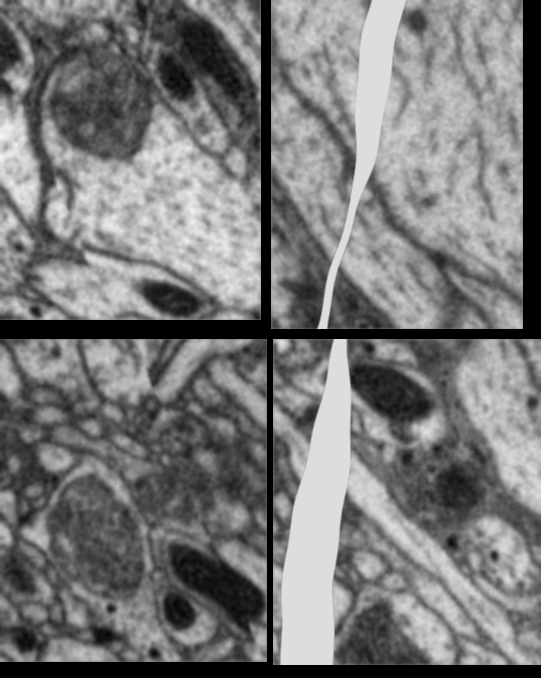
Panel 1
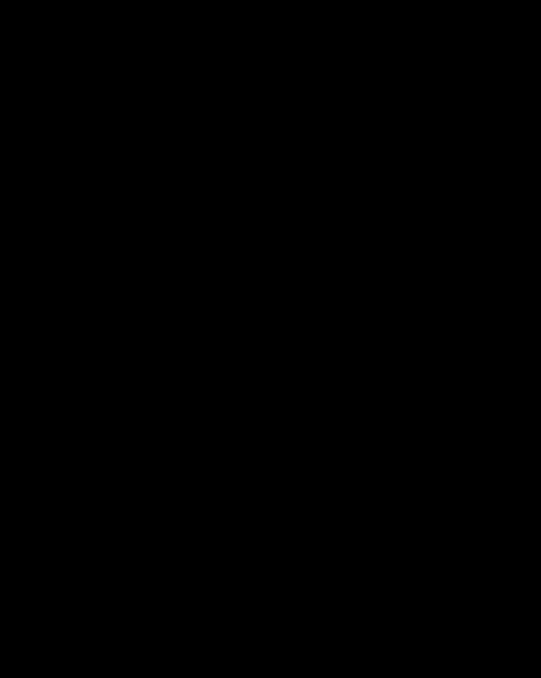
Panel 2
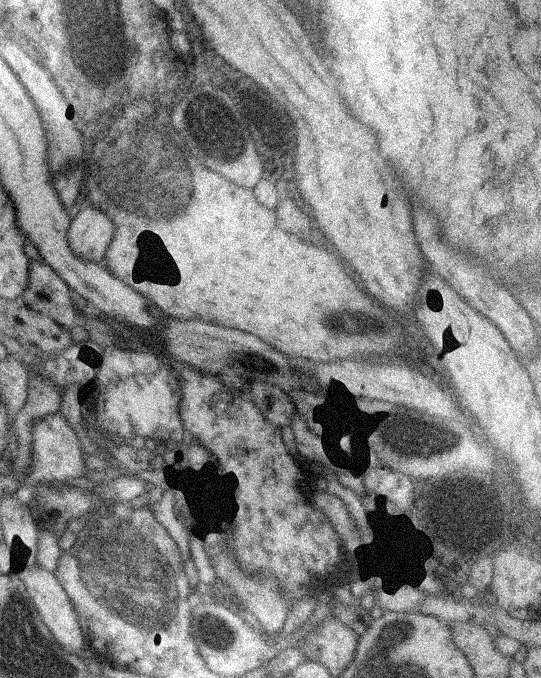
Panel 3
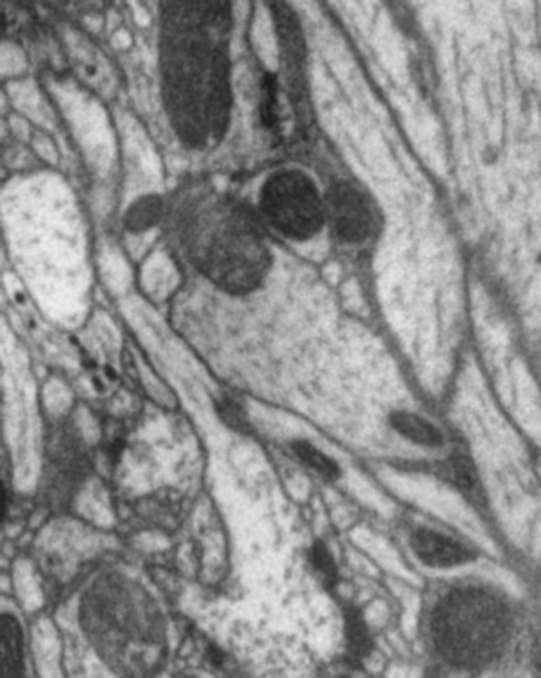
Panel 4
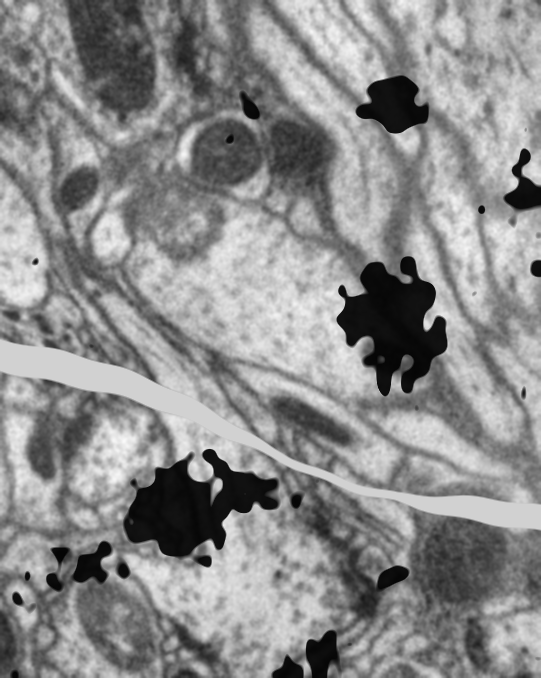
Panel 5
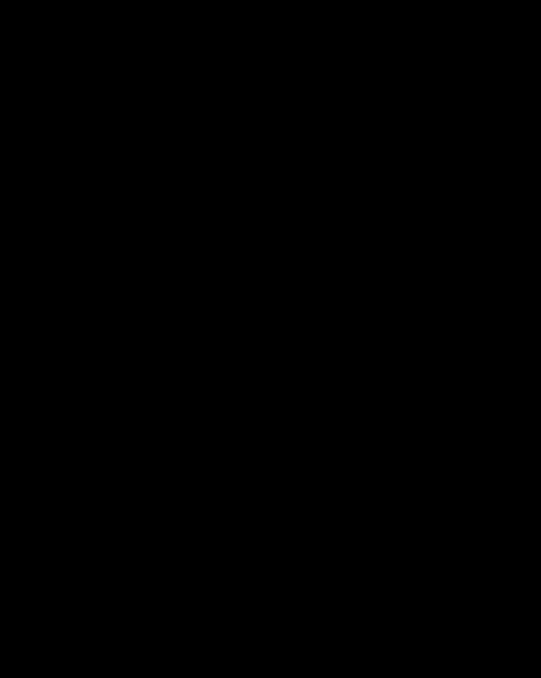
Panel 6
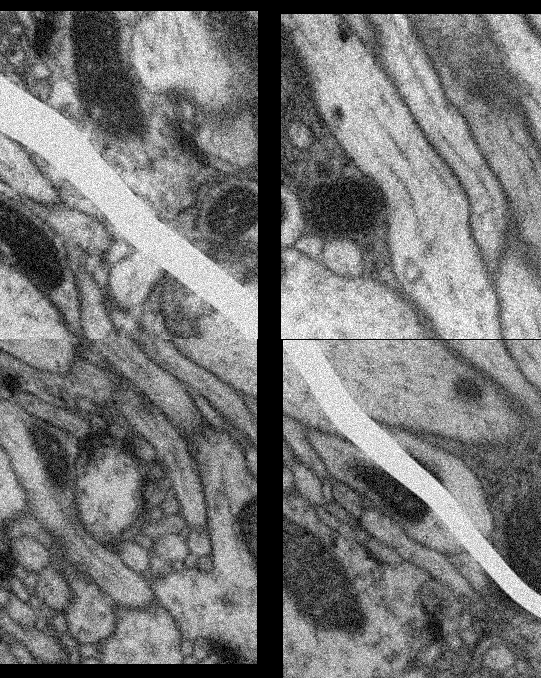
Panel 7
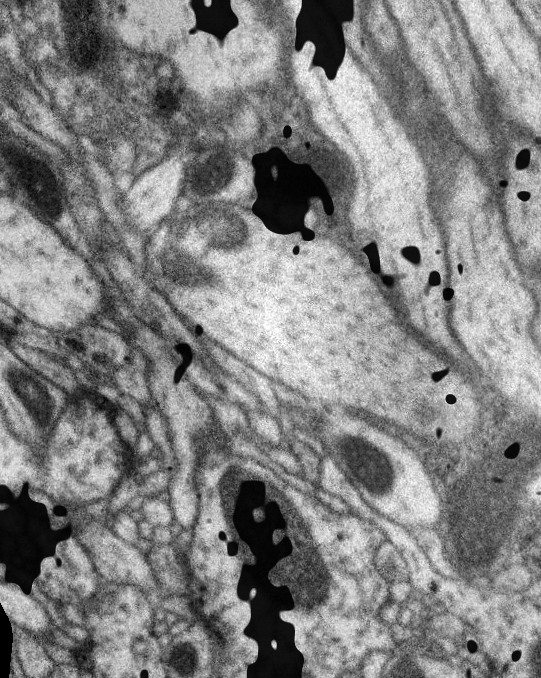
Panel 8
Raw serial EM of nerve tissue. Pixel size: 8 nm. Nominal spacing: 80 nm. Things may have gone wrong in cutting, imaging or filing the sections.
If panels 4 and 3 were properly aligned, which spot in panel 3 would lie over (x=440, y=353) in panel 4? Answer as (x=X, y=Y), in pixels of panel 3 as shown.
(x=384, y=246)

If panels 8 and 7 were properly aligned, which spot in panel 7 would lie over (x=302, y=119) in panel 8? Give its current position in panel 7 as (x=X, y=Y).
(x=340, y=156)

